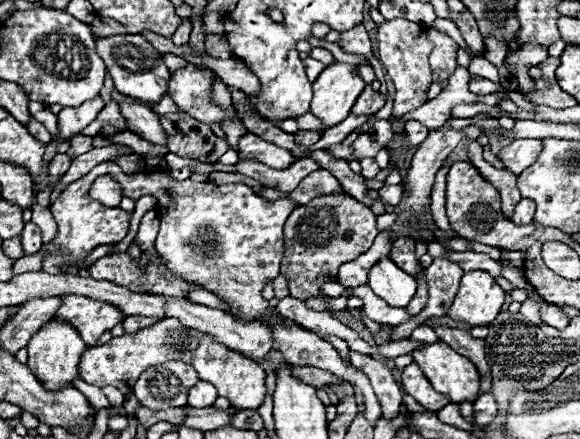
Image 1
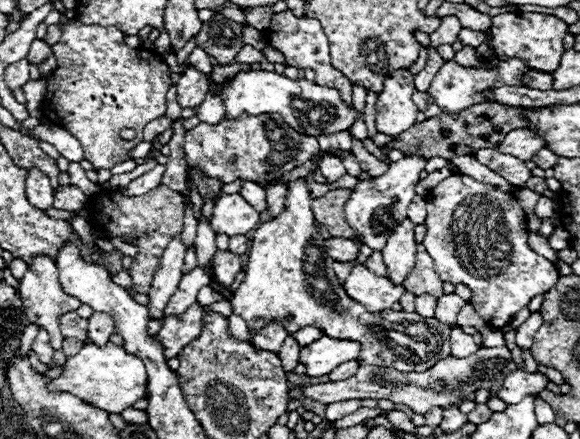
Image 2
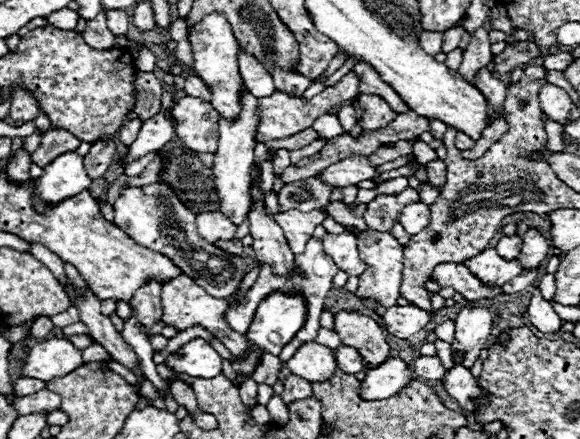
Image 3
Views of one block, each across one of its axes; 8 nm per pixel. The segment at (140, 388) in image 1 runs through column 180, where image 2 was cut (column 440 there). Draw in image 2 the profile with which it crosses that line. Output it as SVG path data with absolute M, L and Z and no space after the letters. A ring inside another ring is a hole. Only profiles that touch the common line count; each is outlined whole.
M506 346L500 348L480 348L476 356L468 356L464 360L448 356L440 360L440 364L432 366L428 372L396 372L394 368L380 368L380 366L368 366L360 364L356 376L352 380L340 380L340 382L328 382L328 384L314 384L306 388L292 388L290 398L308 396L314 400L320 400L324 404L350 400L350 398L376 398L376 400L390 400L394 404L406 404L416 414L426 414L430 408L450 408L460 406L462 400L472 396L478 388L486 388L490 392L496 392L496 388L502 384L504 376L512 372L516 364L512 362L512 352Z

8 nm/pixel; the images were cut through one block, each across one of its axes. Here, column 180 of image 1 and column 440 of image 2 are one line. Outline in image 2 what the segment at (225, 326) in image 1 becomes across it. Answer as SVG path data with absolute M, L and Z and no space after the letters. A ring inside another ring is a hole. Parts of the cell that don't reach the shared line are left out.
M444 294L444 296L438 298L438 306L436 306L434 318L440 320L442 324L450 326L450 328L456 328L456 316L458 316L458 312L460 312L460 308L464 304L466 302L458 294Z

